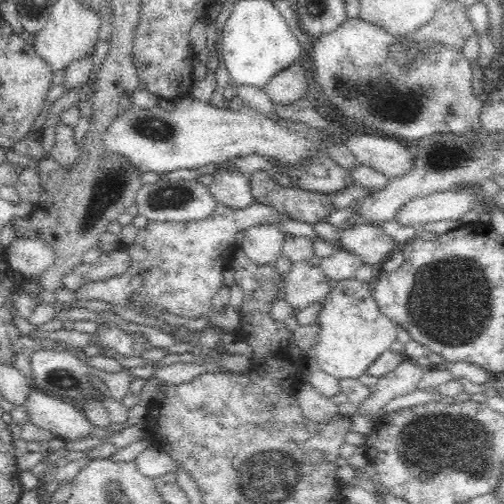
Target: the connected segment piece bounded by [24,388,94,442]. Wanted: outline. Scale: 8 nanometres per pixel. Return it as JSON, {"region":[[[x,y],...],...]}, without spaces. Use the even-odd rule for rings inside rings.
{"region":[[[32,388],[29,393],[24,408],[32,424],[49,430],[66,442],[80,440],[94,430],[79,407],[69,404],[68,401],[44,396],[36,388]]]}

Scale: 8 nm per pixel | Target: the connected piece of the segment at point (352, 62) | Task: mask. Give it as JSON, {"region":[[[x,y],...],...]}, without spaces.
{"region":[[[358,17],[347,18],[330,34],[311,41],[312,54],[308,64],[312,73],[311,78],[315,78],[322,94],[338,110],[342,110],[348,118],[363,122],[368,127],[366,132],[372,134],[395,137],[406,143],[414,142],[434,132],[468,134],[472,128],[481,126],[479,114],[485,104],[481,97],[476,97],[472,93],[472,68],[463,54],[453,52],[442,44],[436,44],[424,58],[418,59],[402,71],[389,58],[389,47],[394,45],[394,42],[396,39],[378,25],[372,25]]]}

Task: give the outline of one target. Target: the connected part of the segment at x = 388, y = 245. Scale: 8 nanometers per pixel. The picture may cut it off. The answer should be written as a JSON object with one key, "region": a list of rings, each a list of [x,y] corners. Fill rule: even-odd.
{"region":[[[357,224],[341,229],[339,246],[354,254],[364,266],[379,270],[394,254],[396,243],[376,225]]]}

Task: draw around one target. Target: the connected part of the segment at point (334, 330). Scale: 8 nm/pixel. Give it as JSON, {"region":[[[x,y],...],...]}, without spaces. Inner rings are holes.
{"region":[[[357,279],[337,283],[332,294],[322,300],[324,310],[317,321],[320,334],[312,351],[318,366],[329,376],[338,381],[360,381],[362,376],[370,375],[367,370],[383,352],[392,350],[398,330],[394,323],[382,315],[373,297],[371,283],[366,284]]]}

